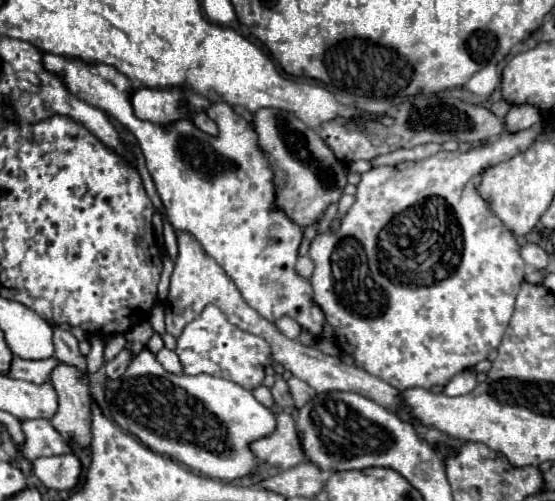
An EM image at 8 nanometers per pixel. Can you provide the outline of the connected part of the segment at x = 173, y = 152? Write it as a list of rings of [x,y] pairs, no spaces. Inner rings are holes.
[[[43,52],[43,66],[47,72],[61,76],[63,84],[73,96],[113,116],[137,138],[137,144],[145,156],[147,170],[167,210],[167,220],[173,224],[173,228],[187,230],[197,238],[205,252],[213,256],[217,264],[233,278],[243,300],[253,310],[257,310],[259,316],[263,316],[269,322],[275,322],[281,316],[291,316],[313,336],[321,334],[325,316],[321,308],[313,302],[311,284],[295,272],[297,248],[301,244],[303,230],[295,228],[295,224],[291,224],[291,220],[287,220],[283,212],[275,212],[275,188],[271,188],[271,168],[267,168],[267,156],[259,152],[259,146],[255,144],[255,132],[245,118],[235,114],[229,104],[219,102],[207,110],[211,120],[215,120],[219,126],[219,136],[207,136],[205,132],[199,132],[199,128],[195,128],[189,120],[179,120],[171,128],[161,128],[147,120],[139,120],[133,114],[129,102],[133,90],[131,86],[129,88],[123,86],[123,74],[117,68],[97,62],[87,64],[77,58],[55,56],[49,52]]]

